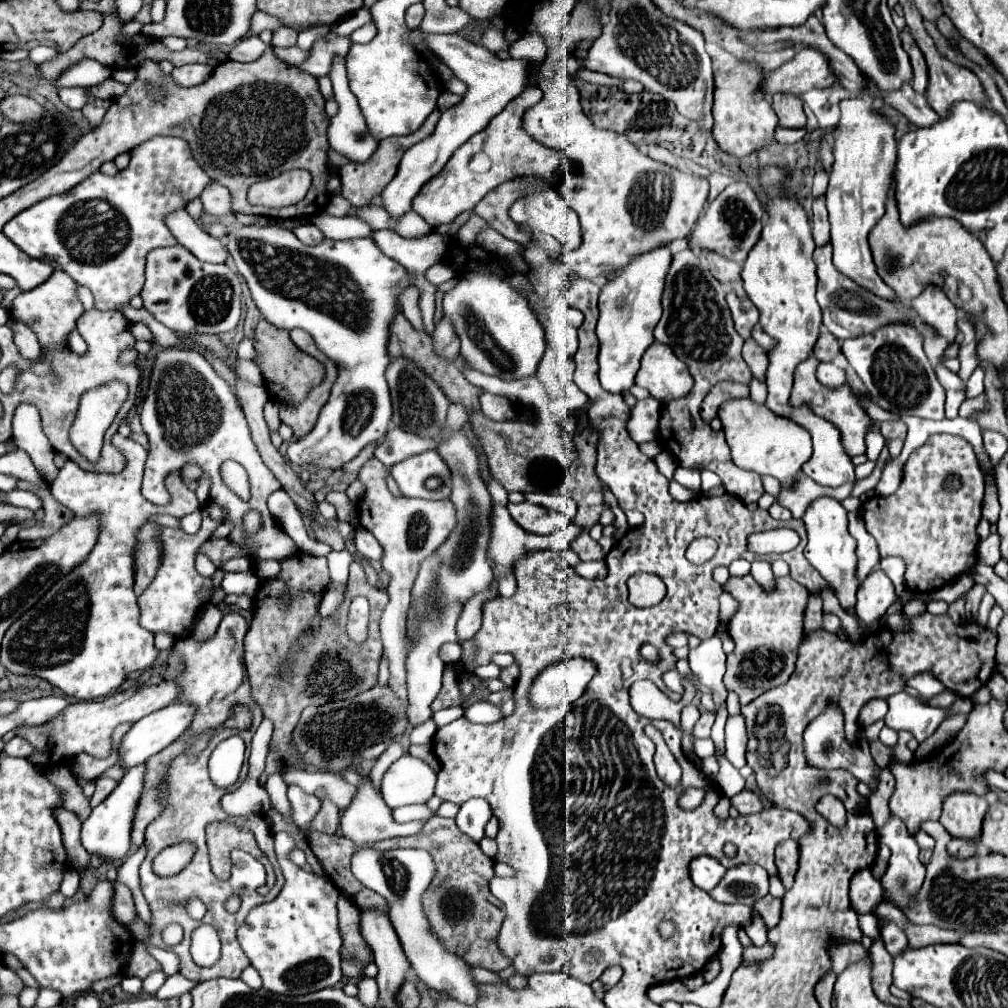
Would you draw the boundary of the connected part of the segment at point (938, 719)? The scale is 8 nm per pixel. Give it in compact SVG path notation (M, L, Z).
M896 693L888 697L888 713L886 725L894 731L908 731L914 735L916 741L924 741L930 737L936 727L946 719L946 711L924 703L918 697L908 693Z

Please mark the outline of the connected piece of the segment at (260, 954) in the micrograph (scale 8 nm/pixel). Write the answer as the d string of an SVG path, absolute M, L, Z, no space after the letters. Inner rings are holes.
M276 833L276 857L284 871L284 889L280 895L270 901L254 907L246 917L244 925L238 929L238 941L246 957L250 959L252 967L260 973L264 981L264 989L280 995L306 995L326 987L334 987L342 979L340 971L340 931L338 931L338 917L336 917L336 899L340 891L328 877L318 877L314 873L306 873L304 869L296 867L290 861L290 852L297 848L296 839L290 833Z

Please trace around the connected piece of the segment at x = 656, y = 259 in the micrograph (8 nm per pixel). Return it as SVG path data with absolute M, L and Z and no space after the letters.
M660 247L658 251L650 251L648 255L640 255L640 259L628 263L612 281L602 287L596 335L600 341L600 385L608 393L628 391L634 385L636 371L640 369L640 359L644 351L654 343L652 331L662 315L660 297L670 261L670 249Z

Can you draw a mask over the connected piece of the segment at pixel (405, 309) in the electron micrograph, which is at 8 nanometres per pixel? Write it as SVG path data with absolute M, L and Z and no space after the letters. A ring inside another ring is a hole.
M414 285L402 293L402 297L400 297L402 299L402 313L416 331L424 331L420 309L418 309L418 295L420 295L420 291L416 291Z

